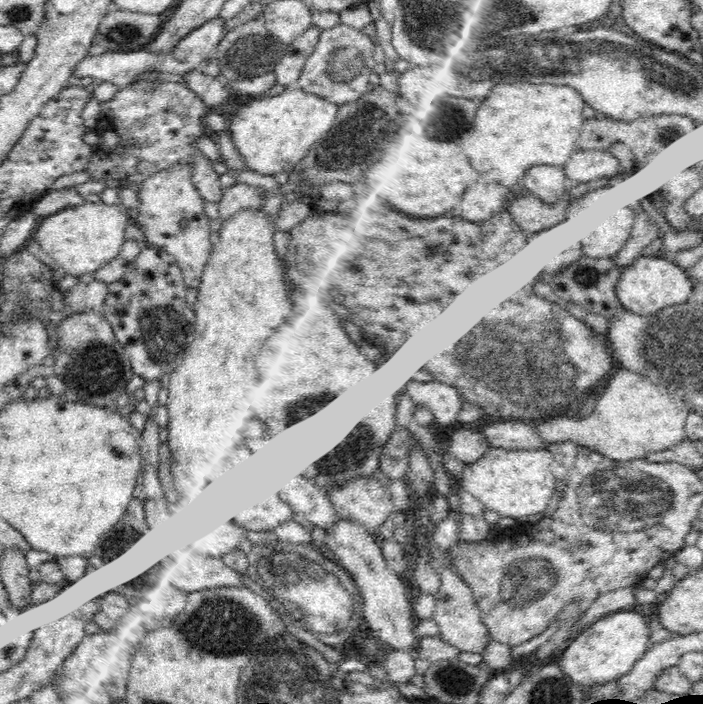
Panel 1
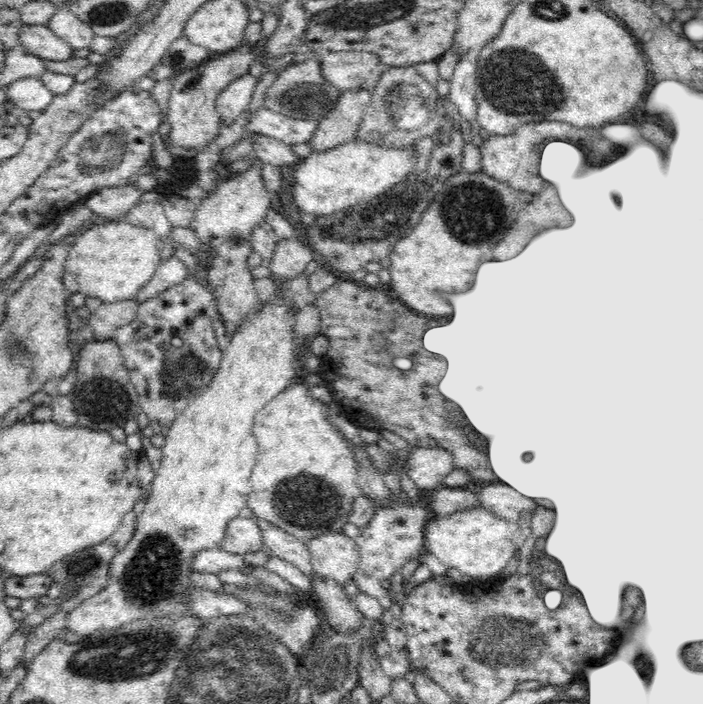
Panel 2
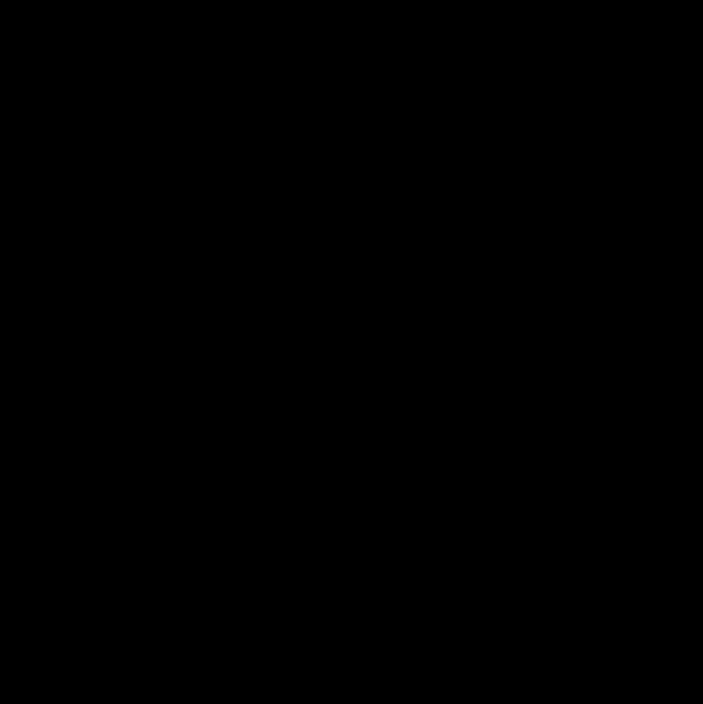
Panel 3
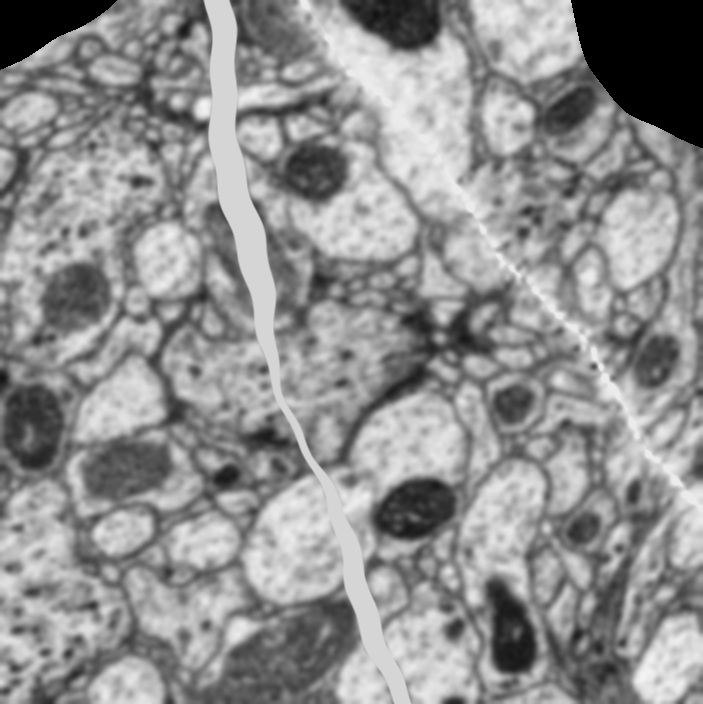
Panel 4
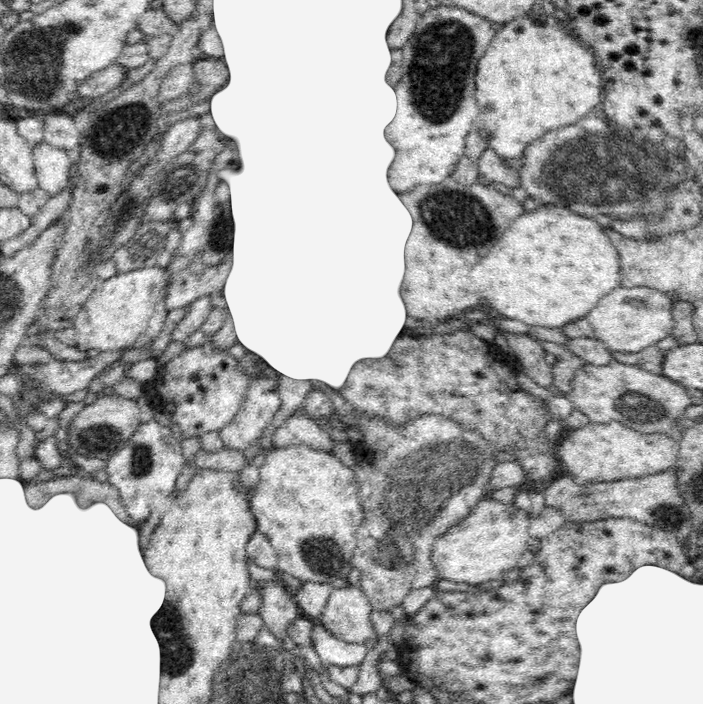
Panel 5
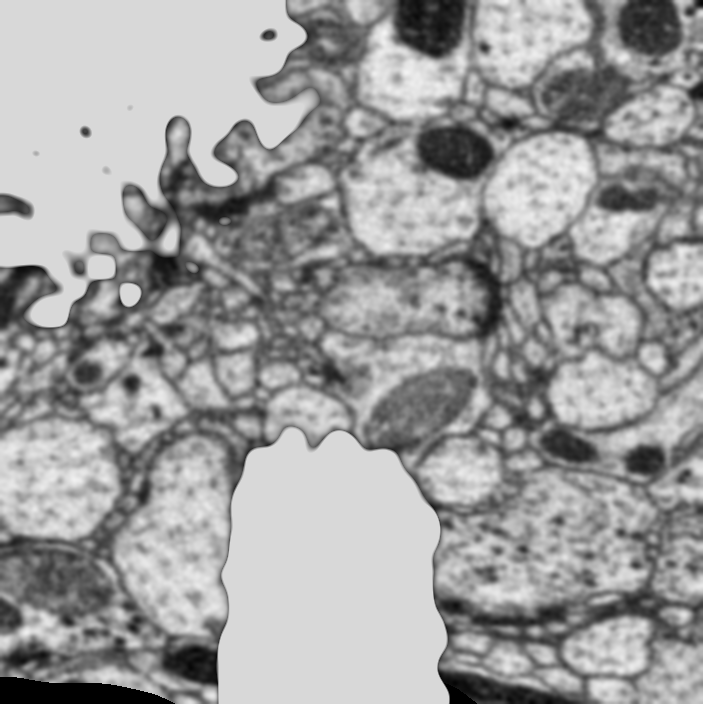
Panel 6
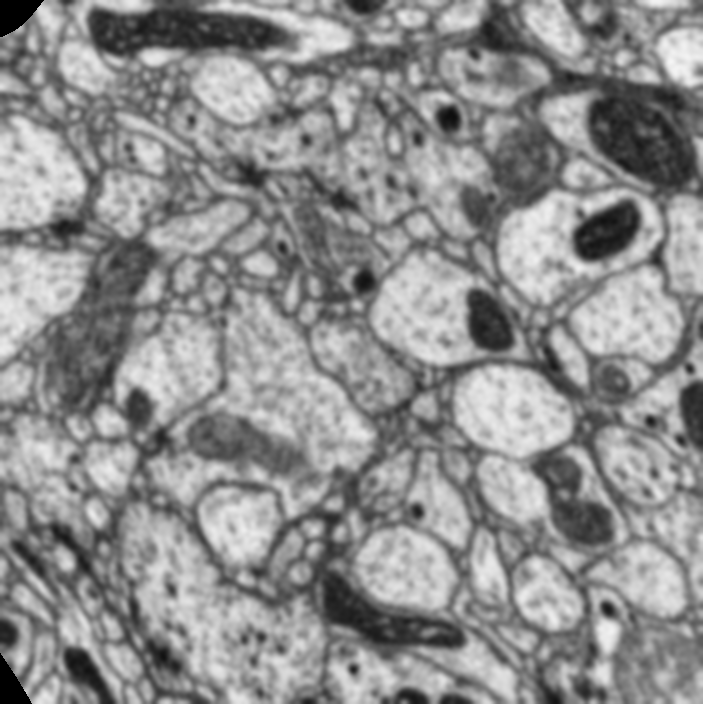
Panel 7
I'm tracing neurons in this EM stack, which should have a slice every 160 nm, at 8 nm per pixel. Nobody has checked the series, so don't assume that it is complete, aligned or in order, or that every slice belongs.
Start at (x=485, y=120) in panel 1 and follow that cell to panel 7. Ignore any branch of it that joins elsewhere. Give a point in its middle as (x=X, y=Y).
(x=507, y=409)

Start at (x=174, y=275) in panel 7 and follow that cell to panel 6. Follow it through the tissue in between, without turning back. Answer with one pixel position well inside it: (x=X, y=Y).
(x=236, y=373)

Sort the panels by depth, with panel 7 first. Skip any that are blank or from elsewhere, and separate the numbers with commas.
7, 6, 5, 4, 2, 1

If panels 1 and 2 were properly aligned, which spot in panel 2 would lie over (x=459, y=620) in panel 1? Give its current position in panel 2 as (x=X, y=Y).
(x=413, y=656)

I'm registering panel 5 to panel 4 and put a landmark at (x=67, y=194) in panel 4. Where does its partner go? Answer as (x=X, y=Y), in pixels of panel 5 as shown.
(x=532, y=658)

